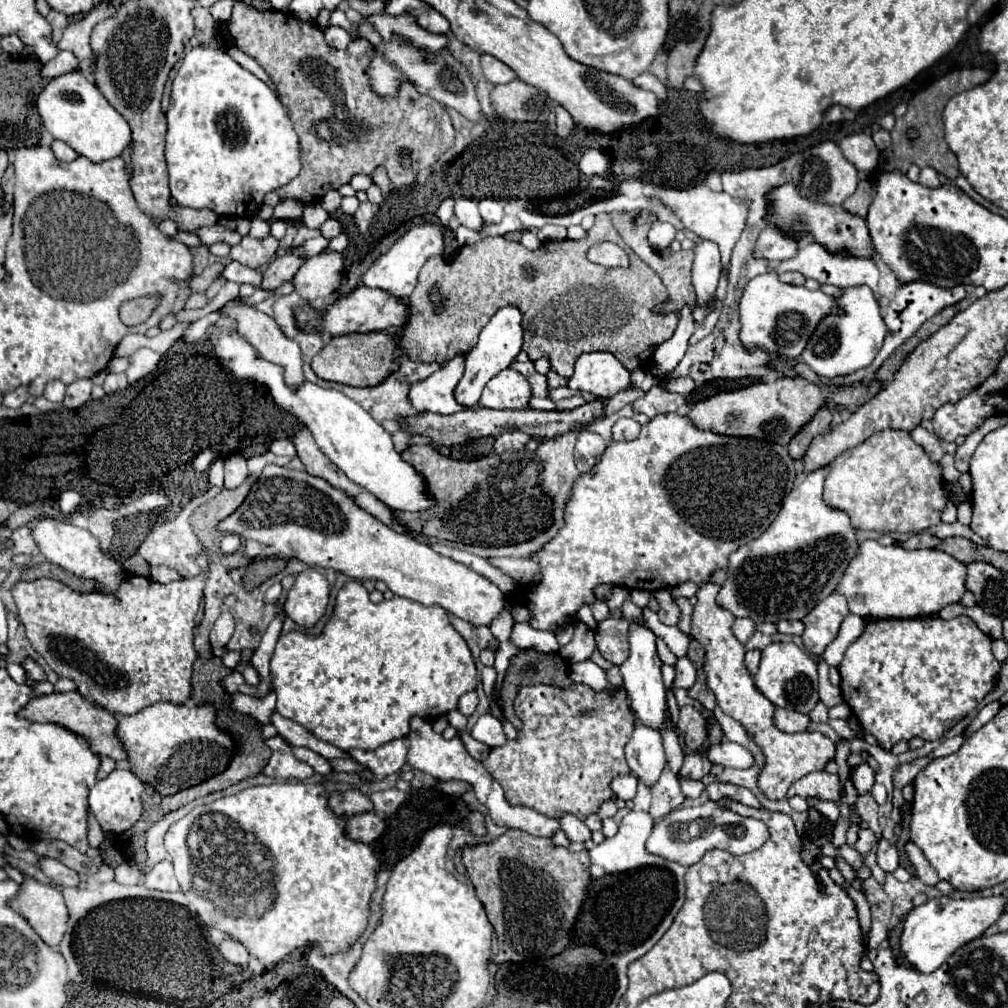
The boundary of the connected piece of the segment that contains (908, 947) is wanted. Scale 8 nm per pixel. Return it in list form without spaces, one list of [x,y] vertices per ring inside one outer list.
[[[943,895],[927,899],[923,905],[913,907],[903,921],[903,933],[899,937],[903,957],[921,973],[939,969],[959,947],[983,935],[985,929],[991,927],[995,919],[999,919],[1005,909],[1005,901],[1007,899],[1003,899],[1003,895],[975,899],[955,899]]]

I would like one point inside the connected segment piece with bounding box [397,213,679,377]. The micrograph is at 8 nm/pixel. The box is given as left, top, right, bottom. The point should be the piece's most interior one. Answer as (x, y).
(573, 306)

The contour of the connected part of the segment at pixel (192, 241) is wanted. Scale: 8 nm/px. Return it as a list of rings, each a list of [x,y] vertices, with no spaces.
[[[179,231],[177,235],[173,235],[171,239],[175,239],[175,241],[181,241],[183,245],[187,245],[189,249],[193,249],[193,247],[201,247],[203,245],[203,241],[195,235],[195,233],[185,233],[185,231]]]

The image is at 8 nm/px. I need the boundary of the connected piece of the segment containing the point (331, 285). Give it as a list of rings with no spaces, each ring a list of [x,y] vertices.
[[[321,251],[321,253],[317,253],[317,255],[313,255],[313,257],[309,257],[307,261],[305,261],[305,265],[295,273],[295,277],[291,279],[291,283],[293,283],[293,287],[295,287],[295,291],[303,297],[303,299],[307,299],[307,303],[309,305],[301,305],[314,307],[320,311],[333,303],[337,298],[335,295],[341,286],[342,279],[345,275],[343,255],[341,253],[337,253],[337,251]]]

